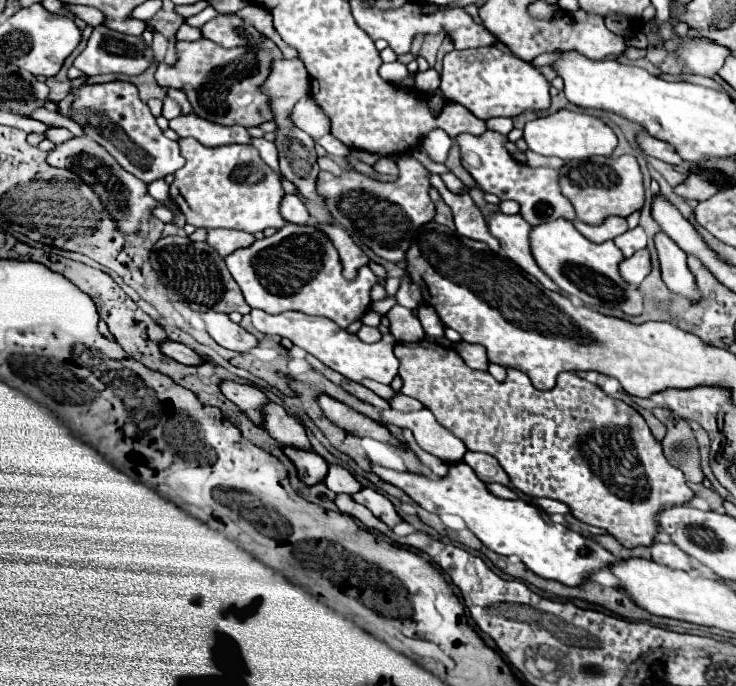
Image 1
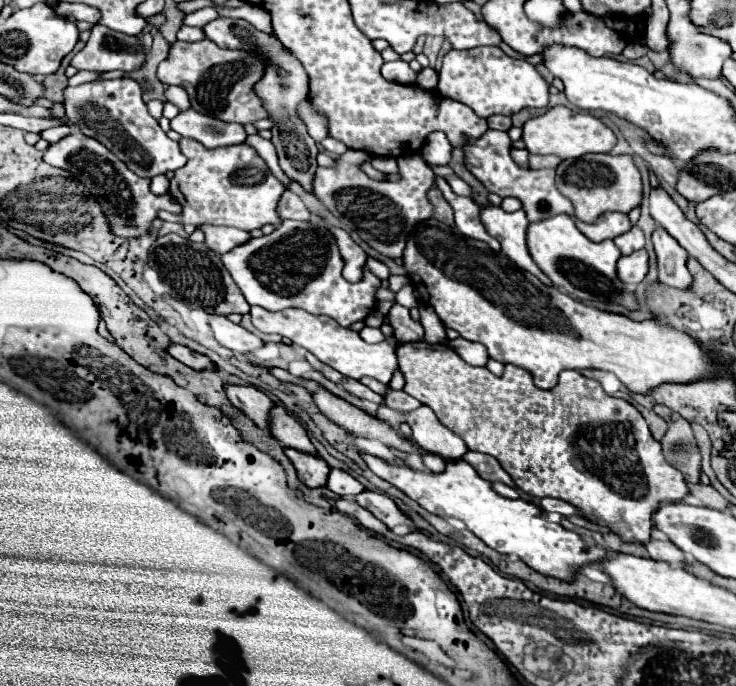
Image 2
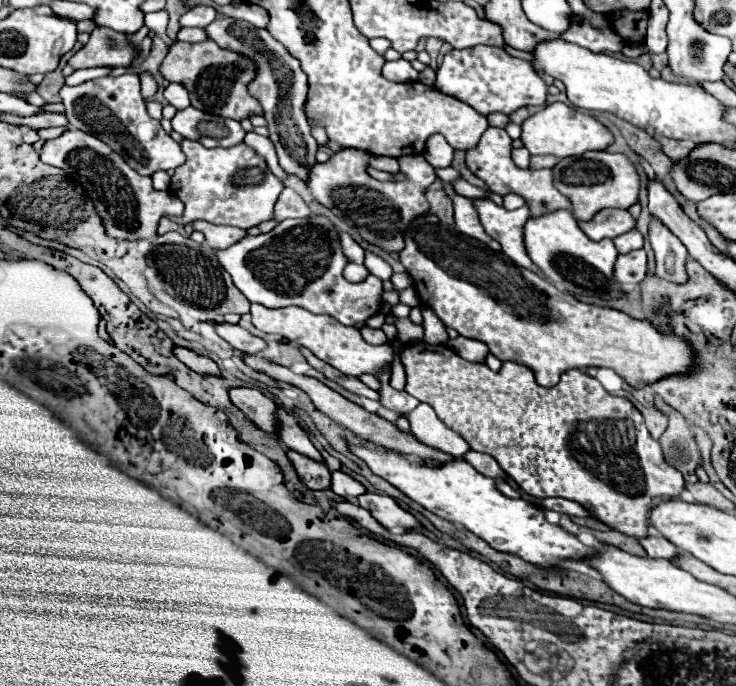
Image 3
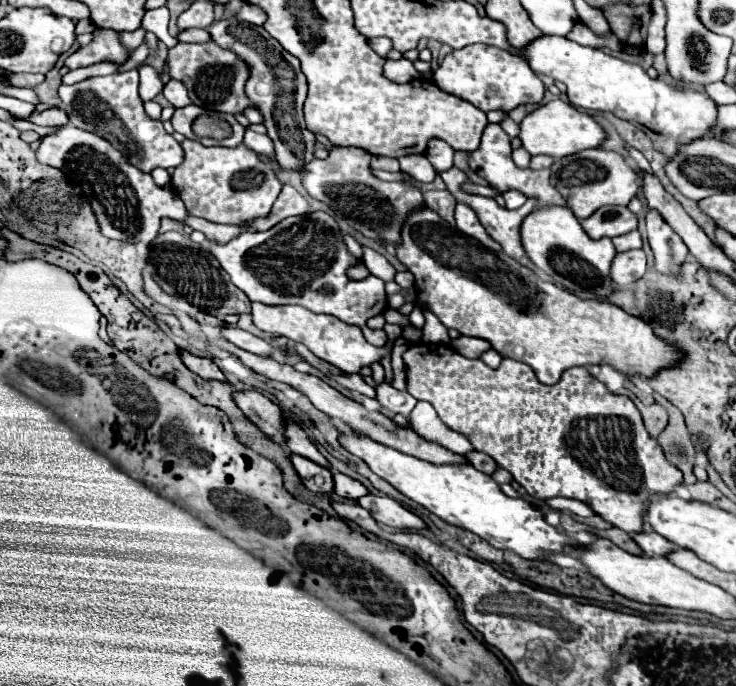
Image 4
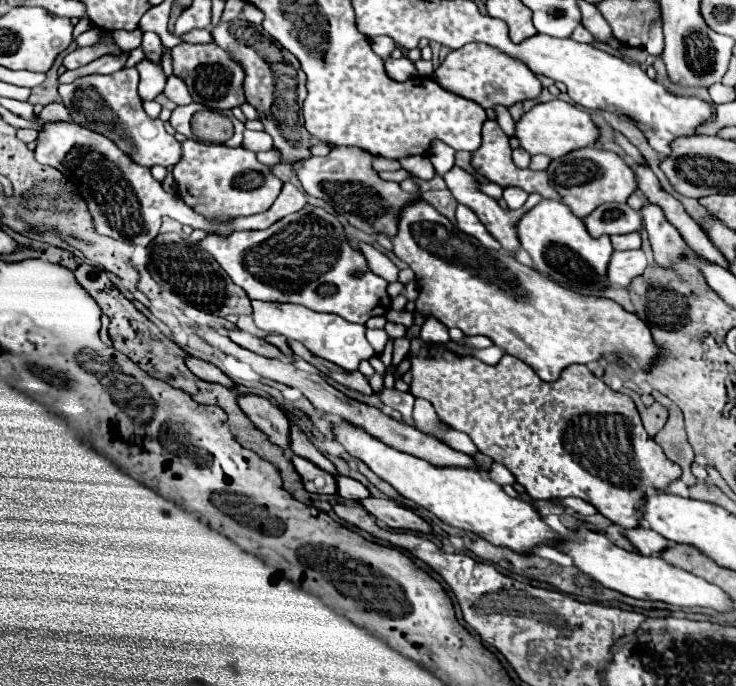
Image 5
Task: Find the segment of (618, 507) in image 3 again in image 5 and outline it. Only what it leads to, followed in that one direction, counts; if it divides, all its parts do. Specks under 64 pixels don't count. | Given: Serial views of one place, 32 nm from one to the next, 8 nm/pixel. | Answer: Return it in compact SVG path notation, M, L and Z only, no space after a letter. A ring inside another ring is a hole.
M422 346L422 350L418 354L414 354L410 358L410 364L412 364L412 384L410 384L410 392L418 398L424 398L424 400L430 400L430 404L434 406L436 414L440 420L444 420L446 424L450 424L454 430L460 430L460 432L466 432L474 444L478 446L478 450L490 458L494 458L494 462L500 462L504 464L516 478L518 484L522 484L526 488L526 492L534 498L534 500L550 500L550 498L558 498L558 496L578 496L590 504L594 504L598 508L600 514L604 514L608 520L620 524L622 528L634 528L638 524L638 518L636 518L636 508L638 508L638 502L646 496L646 488L652 486L656 490L664 490L668 482L672 482L674 478L680 476L680 468L676 464L672 464L672 460L668 460L662 452L662 448L654 442L654 438L650 438L640 422L640 416L638 416L638 410L632 402L630 396L624 396L620 392L614 392L612 388L608 388L598 376L594 376L584 364L570 364L568 368L564 368L564 372L560 374L558 380L554 382L540 382L538 374L528 366L524 364L520 358L516 356L502 356L500 362L496 366L490 366L490 364L484 364L482 360L478 358L470 358L470 356L458 356L458 354L452 354L452 352L446 352L444 346Z

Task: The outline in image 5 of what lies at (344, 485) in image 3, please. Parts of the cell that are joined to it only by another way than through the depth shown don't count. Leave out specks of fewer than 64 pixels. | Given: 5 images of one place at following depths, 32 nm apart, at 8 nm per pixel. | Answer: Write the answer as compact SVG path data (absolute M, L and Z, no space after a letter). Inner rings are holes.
M338 476L338 496L346 498L346 500L364 500L370 496L370 492L366 490L366 486L362 486L358 480L346 478L346 476Z

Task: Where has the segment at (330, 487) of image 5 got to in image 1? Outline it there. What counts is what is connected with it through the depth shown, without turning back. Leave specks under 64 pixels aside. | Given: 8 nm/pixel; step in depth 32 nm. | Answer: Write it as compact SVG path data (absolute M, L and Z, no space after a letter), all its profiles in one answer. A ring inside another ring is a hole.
M284 446L282 448L284 454L294 462L296 470L298 470L298 478L308 484L308 486L316 486L322 484L326 474L328 474L328 464L322 456L318 456L316 452L306 452L306 450L298 450L292 446Z

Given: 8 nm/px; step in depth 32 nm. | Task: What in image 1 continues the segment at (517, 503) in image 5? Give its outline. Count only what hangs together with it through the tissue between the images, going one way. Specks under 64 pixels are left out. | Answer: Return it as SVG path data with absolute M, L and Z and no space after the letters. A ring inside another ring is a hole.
M376 462L370 464L376 476L404 490L424 510L438 516L442 514L460 516L466 522L468 530L472 530L484 542L484 546L502 556L520 558L532 572L536 572L542 578L558 580L568 586L578 586L588 576L588 572L616 562L616 558L594 540L588 540L562 524L550 522L548 514L542 508L528 504L524 500L504 500L494 496L486 488L486 482L482 482L466 462L450 464L448 474L442 478L416 474L410 470L398 472L380 466Z

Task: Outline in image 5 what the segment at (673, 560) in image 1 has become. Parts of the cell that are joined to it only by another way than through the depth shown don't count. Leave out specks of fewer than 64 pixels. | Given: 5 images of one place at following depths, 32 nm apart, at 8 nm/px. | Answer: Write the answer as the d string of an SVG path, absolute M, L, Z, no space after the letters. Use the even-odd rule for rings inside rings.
M644 524L636 526L636 528L622 528L624 538L640 552L640 554L658 554L660 550L664 550L666 546L670 546L670 540L664 540L664 536L656 534L654 530L646 528Z

